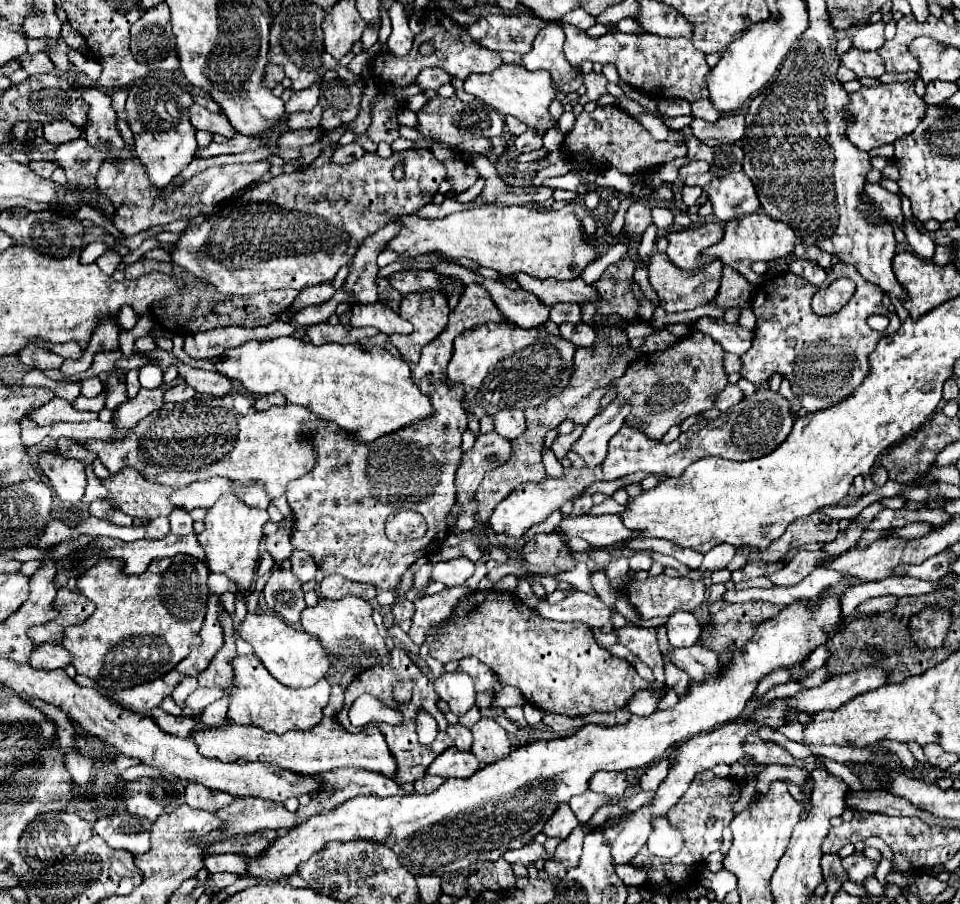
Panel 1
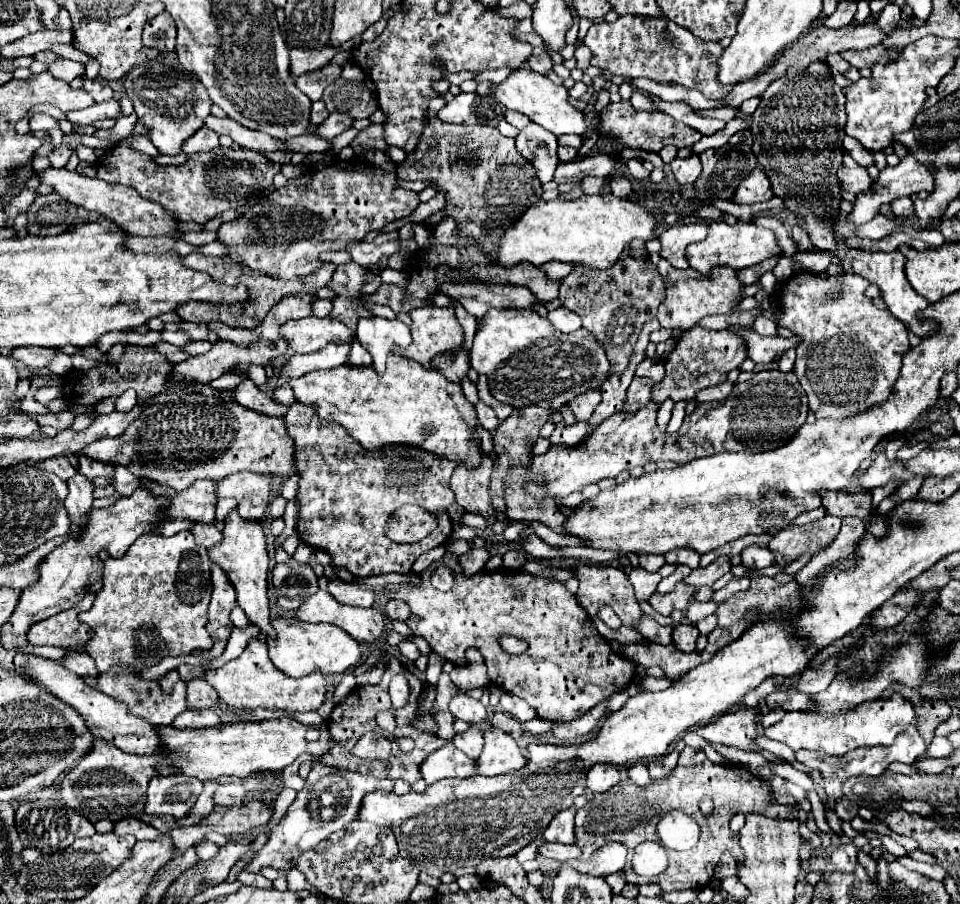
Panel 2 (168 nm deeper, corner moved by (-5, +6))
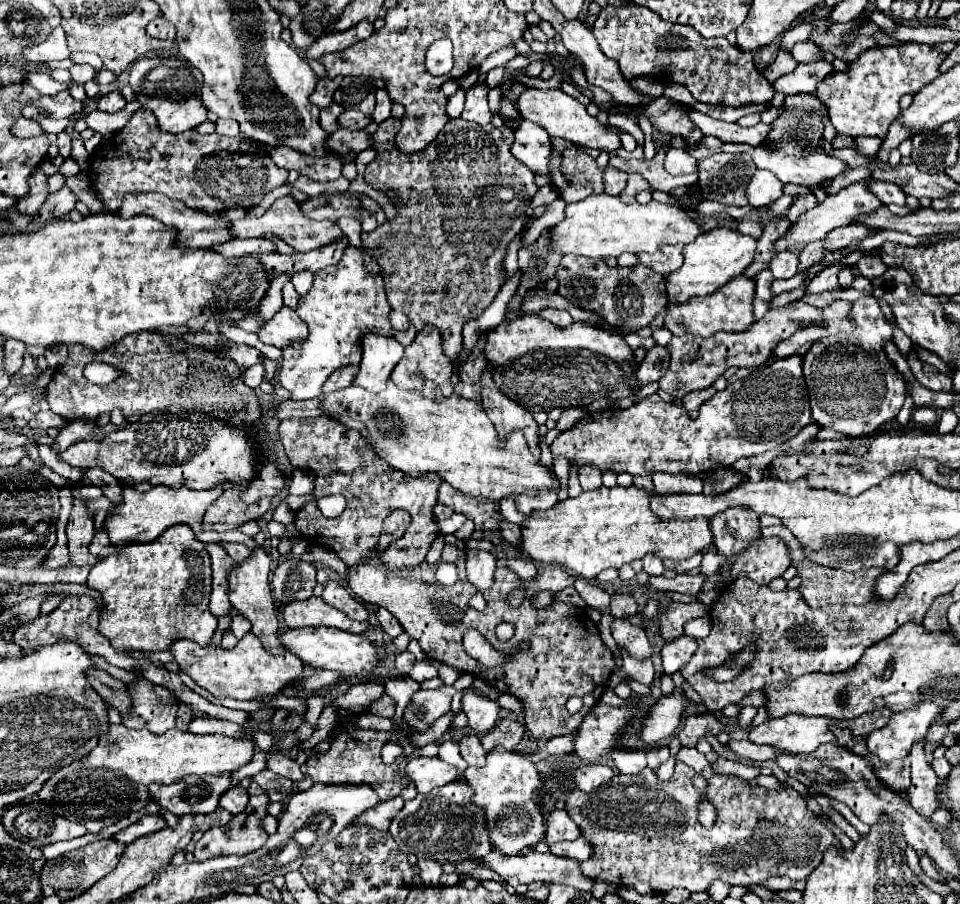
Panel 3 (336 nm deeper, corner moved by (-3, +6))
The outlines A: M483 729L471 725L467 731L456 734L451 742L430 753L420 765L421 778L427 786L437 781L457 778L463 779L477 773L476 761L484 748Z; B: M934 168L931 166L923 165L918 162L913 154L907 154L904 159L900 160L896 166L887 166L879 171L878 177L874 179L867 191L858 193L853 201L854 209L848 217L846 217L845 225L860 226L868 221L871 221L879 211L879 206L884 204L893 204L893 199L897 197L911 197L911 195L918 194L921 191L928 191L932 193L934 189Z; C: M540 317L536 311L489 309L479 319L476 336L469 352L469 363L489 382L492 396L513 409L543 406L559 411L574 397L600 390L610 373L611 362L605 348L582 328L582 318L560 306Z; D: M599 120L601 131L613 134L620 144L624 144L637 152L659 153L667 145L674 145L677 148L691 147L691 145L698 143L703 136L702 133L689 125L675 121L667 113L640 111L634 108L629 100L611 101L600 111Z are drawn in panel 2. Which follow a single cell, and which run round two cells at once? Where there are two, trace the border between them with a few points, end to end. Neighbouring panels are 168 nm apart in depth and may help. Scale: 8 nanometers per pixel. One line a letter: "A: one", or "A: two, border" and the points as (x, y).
A: two, border (451, 742), (463, 752), (475, 761)
B: one
C: two, border (547, 317), (551, 324), (561, 332), (569, 333), (577, 328), (581, 328)
D: one

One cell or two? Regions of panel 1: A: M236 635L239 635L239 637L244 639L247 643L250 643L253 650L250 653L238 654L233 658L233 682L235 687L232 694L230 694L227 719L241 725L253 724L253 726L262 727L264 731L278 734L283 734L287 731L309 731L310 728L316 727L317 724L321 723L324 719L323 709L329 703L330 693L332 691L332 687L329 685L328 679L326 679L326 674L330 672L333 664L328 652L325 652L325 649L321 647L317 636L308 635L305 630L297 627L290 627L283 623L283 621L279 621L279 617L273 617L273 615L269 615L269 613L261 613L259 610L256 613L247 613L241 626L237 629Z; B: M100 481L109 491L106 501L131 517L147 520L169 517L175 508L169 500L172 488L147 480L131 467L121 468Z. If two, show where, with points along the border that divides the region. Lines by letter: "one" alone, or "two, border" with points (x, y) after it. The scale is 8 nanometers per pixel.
A: two, border (250, 652), (272, 676), (287, 686), (311, 686), (320, 678), (325, 678)
B: one

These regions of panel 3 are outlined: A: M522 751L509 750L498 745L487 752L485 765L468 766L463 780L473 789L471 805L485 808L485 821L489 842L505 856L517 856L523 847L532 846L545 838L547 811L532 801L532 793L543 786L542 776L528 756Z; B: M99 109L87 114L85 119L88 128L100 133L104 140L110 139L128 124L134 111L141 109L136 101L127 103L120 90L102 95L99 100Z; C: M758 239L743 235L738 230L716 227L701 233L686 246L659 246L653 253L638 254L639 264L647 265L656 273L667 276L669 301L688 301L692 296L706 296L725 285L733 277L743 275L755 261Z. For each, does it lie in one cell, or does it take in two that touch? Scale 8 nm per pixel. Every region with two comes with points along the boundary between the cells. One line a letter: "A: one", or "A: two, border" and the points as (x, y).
A: one
B: two, border (127, 103), (115, 112), (98, 110)
C: two, border (683, 246), (681, 252), (682, 263), (673, 272), (666, 275)

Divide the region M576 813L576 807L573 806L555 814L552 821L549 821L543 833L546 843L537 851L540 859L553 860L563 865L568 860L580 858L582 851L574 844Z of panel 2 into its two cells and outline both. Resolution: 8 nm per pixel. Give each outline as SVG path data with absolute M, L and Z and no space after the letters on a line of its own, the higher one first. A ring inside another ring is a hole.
M573 806L555 814L555 817L552 818L552 821L549 821L549 825L547 825L543 833L546 842L574 844L576 813L576 807Z
M546 842L538 849L537 853L542 860L549 859L558 862L558 865L563 865L568 860L580 858L582 851L576 844Z

